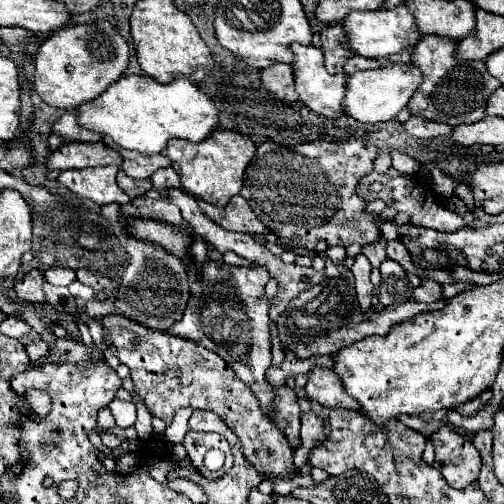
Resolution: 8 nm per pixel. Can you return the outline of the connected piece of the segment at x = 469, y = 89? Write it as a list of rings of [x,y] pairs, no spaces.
[[[423,37],[411,51],[411,65],[421,69],[423,81],[407,103],[411,115],[427,121],[439,121],[447,125],[475,123],[485,117],[487,97],[501,87],[499,79],[487,73],[485,61],[461,61],[455,57],[455,41],[447,37]]]

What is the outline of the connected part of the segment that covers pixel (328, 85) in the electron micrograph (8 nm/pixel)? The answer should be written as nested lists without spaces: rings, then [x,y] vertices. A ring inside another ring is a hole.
[[[293,45],[291,47],[295,59],[293,59],[293,77],[295,77],[295,91],[299,95],[299,99],[315,113],[323,115],[323,117],[339,117],[343,113],[341,103],[343,103],[343,95],[345,95],[345,81],[347,75],[339,73],[339,75],[329,75],[325,65],[323,65],[323,51],[315,45]]]

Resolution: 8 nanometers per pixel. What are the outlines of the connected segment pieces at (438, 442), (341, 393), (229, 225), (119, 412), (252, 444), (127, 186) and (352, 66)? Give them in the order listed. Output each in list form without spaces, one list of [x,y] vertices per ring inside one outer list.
[[[443,427],[431,437],[431,443],[435,445],[433,467],[445,477],[449,487],[465,489],[477,479],[481,457],[471,441],[463,439],[453,429]]]
[[[313,367],[309,373],[309,383],[305,387],[305,395],[323,407],[329,409],[355,409],[361,411],[361,405],[347,395],[343,381],[335,375],[333,369],[327,367]]]
[[[235,195],[227,207],[215,207],[215,205],[209,205],[205,203],[203,199],[197,199],[201,211],[213,221],[217,223],[219,227],[227,229],[227,231],[239,231],[239,233],[259,233],[259,235],[265,235],[267,233],[267,227],[257,219],[257,215],[251,211],[249,203],[241,197],[241,195]]]
[[[113,399],[113,401],[109,403],[109,409],[111,409],[113,417],[115,417],[115,423],[117,423],[121,429],[127,429],[127,427],[131,427],[131,425],[135,423],[135,413],[137,413],[135,403],[131,403],[131,401],[121,401],[121,399]]]
[[[105,315],[99,319],[99,323],[105,331],[103,343],[115,347],[115,357],[129,367],[135,393],[145,401],[151,415],[169,425],[175,411],[181,407],[215,411],[215,415],[219,415],[219,419],[223,419],[225,425],[239,437],[245,459],[251,461],[259,473],[273,477],[297,473],[293,469],[293,449],[289,449],[285,435],[263,413],[255,393],[237,379],[235,371],[231,371],[231,367],[227,367],[219,355],[205,351],[205,347],[195,341],[139,327],[139,323],[127,321],[123,315]]]
[[[123,171],[117,173],[117,185],[119,185],[129,197],[141,197],[143,193],[147,193],[147,191],[151,189],[151,181],[149,181],[149,179],[137,181],[137,179],[127,177]]]
[[[353,55],[347,63],[345,63],[345,73],[355,73],[355,71],[365,71],[365,69],[377,69],[381,67],[379,59],[367,59],[367,57],[359,57]]]

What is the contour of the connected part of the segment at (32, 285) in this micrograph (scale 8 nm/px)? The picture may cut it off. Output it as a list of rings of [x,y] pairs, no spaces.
[[[31,269],[21,279],[13,279],[13,291],[19,295],[19,299],[39,303],[45,301],[41,283],[43,283],[43,275],[37,269]]]

